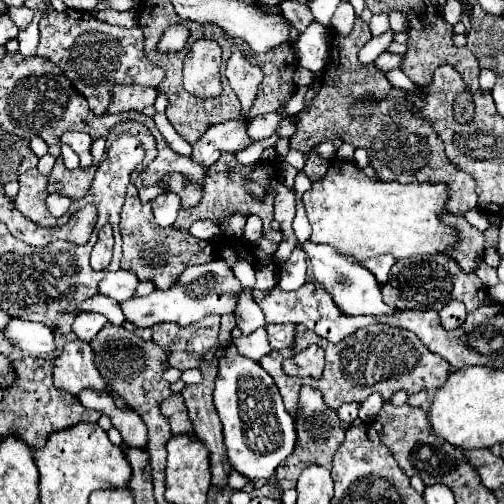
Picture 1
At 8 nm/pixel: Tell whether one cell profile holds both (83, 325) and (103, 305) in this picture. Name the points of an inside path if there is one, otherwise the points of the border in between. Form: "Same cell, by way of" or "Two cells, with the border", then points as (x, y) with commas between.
Two cells, with the border (75, 317), (84, 312), (93, 312), (105, 316), (105, 319), (107, 319), (107, 323)

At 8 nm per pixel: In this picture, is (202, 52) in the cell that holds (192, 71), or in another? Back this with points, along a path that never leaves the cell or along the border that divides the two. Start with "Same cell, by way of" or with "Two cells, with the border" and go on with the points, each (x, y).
Same cell, by way of (197, 62)

